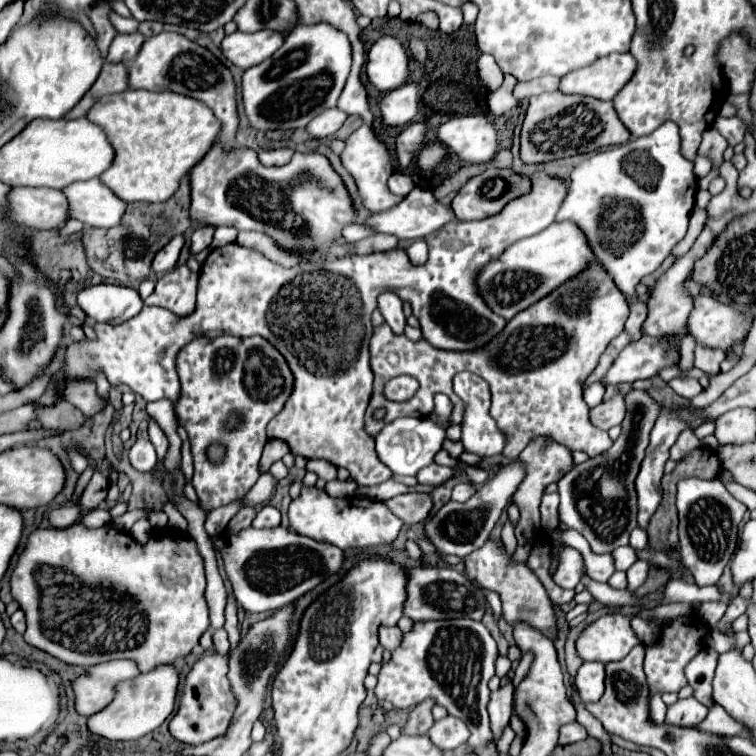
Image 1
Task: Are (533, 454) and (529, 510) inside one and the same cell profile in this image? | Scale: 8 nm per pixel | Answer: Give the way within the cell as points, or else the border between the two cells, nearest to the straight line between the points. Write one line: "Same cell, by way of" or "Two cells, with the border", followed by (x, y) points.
Same cell, by way of (529, 482)

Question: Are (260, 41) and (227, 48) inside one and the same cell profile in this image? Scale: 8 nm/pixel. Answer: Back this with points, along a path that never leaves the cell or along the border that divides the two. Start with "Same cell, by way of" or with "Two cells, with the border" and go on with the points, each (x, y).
Same cell, by way of (243, 41)

